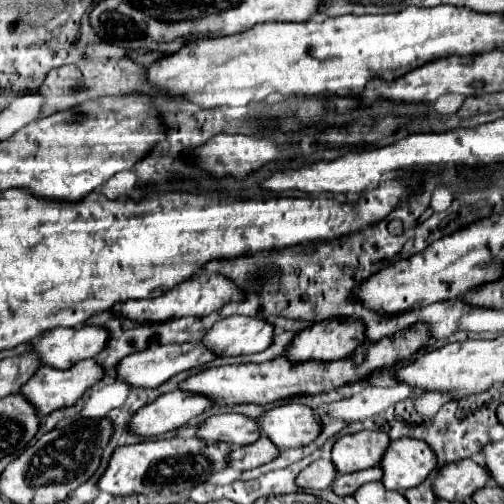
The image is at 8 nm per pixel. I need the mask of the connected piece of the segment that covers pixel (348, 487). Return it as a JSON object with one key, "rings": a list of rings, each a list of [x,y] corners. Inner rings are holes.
{"rings":[[[373,466],[367,470],[359,470],[359,472],[351,472],[351,474],[339,474],[333,482],[333,490],[339,496],[347,496],[347,494],[355,494],[355,490],[367,482],[377,482],[383,476],[381,466]]]}

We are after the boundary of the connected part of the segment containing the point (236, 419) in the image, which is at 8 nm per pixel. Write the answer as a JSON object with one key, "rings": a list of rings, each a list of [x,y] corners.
{"rings":[[[217,414],[199,426],[199,438],[205,442],[229,442],[231,450],[253,444],[261,438],[261,428],[255,418],[243,414]]]}

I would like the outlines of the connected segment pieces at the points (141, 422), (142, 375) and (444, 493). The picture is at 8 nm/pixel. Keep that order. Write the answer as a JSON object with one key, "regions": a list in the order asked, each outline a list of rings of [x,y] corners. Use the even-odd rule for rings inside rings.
{"regions":[[[[173,390],[143,406],[131,420],[131,432],[139,436],[159,436],[187,424],[211,406],[215,406],[215,402],[203,394]]],[[[183,342],[183,344],[167,344],[167,346],[149,346],[147,350],[141,350],[137,354],[127,356],[125,360],[121,360],[117,372],[119,378],[129,382],[131,386],[141,386],[141,388],[155,388],[161,386],[163,382],[167,382],[167,378],[191,370],[191,368],[199,368],[203,364],[209,364],[217,358],[217,354],[209,348],[203,348],[199,342]]],[[[471,458],[457,460],[437,470],[435,494],[443,500],[469,502],[477,490],[487,486],[489,478],[489,472],[483,466],[475,464]]]]}

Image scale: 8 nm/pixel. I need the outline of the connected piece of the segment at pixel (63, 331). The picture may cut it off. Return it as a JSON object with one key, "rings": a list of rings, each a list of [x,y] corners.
{"rings":[[[79,326],[79,328],[55,328],[43,338],[39,338],[33,346],[39,352],[41,362],[67,370],[79,360],[93,358],[103,348],[107,348],[111,340],[109,330],[103,326]]]}

